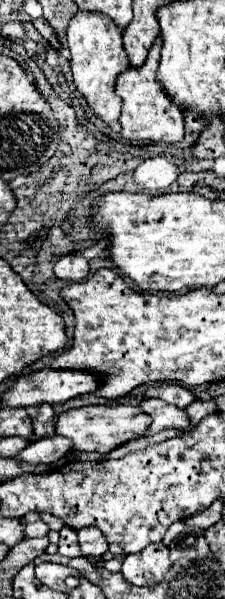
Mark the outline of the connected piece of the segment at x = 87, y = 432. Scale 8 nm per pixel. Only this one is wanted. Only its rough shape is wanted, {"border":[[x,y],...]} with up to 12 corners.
{"border":[[82,406],[56,434],[110,452],[150,428],[140,406]]}

